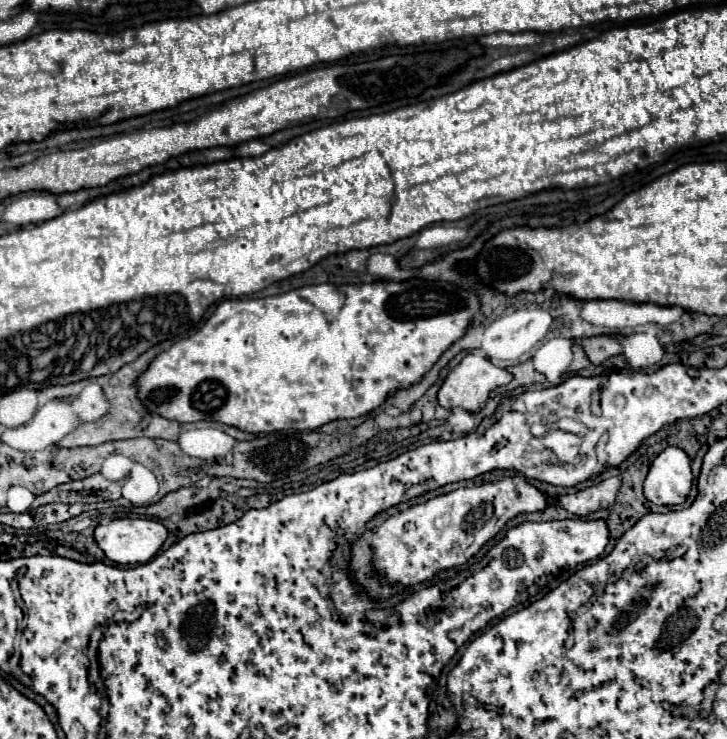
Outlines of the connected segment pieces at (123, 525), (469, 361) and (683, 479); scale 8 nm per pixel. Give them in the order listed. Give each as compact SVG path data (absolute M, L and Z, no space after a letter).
M119 518L119 520L111 520L109 524L99 524L95 528L95 540L99 542L101 550L109 560L117 564L149 562L159 552L165 538L167 538L167 528L161 522L149 518Z
M469 352L451 372L449 376L443 380L439 392L437 392L437 400L443 408L451 410L451 408L463 408L467 412L477 412L485 400L489 398L489 392L497 386L503 386L507 382L511 382L511 374L505 370L505 368L497 368L493 366L487 358L479 356L479 354L473 354Z
M681 448L663 450L651 464L645 480L645 498L653 504L683 504L693 484L691 460Z

